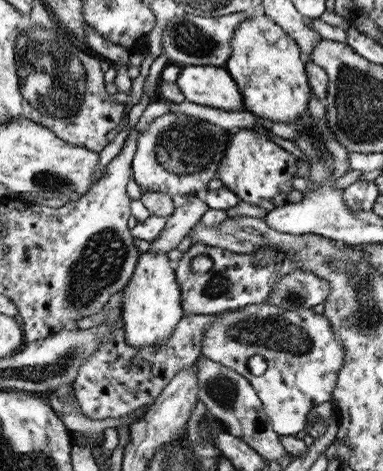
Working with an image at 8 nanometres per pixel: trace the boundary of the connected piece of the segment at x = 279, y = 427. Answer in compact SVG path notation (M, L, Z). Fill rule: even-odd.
M266 302L214 316L215 321L202 340L202 356L248 379L279 436L298 434L306 426L310 408L332 401L347 349L335 336L334 325L327 316L316 314L311 308L288 311ZM256 354L267 364L266 371L259 376L252 375L248 369L250 356Z

